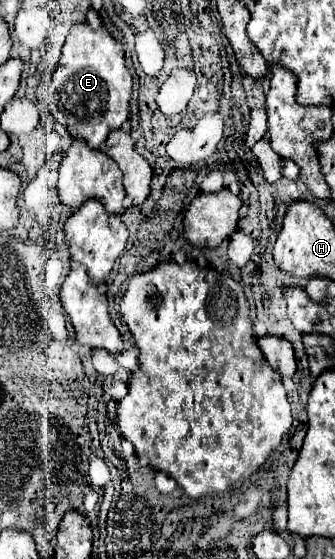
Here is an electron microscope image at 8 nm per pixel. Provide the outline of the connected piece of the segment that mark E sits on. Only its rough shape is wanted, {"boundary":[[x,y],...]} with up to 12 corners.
{"boundary":[[76,24],[44,104],[96,150],[128,120],[132,76],[104,26]]}

